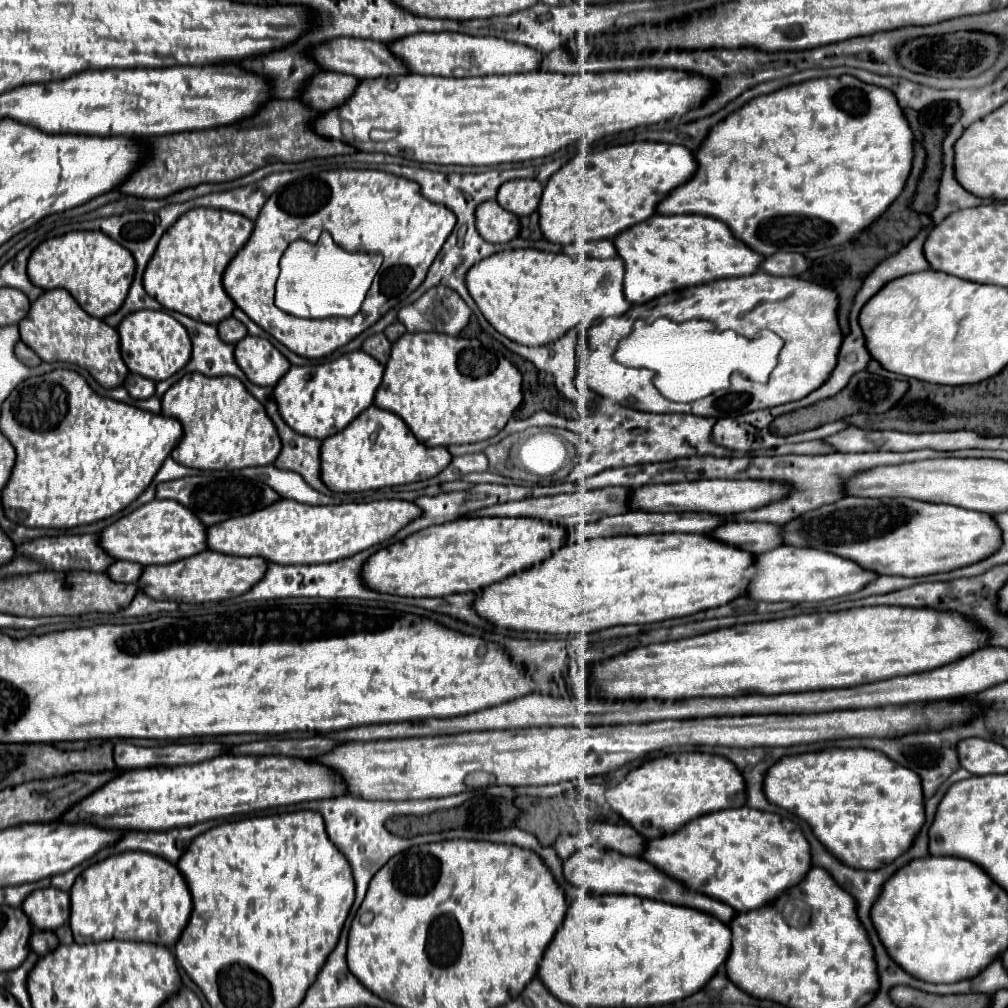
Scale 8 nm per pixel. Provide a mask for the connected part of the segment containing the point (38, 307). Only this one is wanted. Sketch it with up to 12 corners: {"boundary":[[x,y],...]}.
{"boundary":[[58,288],[32,302],[20,336],[44,362],[128,376],[118,332]]}

